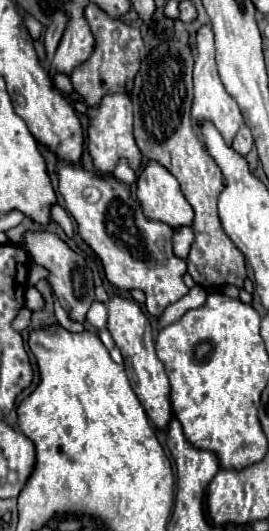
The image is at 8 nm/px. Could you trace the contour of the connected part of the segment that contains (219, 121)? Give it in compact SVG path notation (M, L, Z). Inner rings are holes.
M202 25L198 29L196 35L196 63L194 63L194 105L192 105L192 121L194 125L200 123L200 119L210 119L216 129L222 133L222 137L226 139L226 143L230 145L238 127L244 123L242 113L238 109L238 103L232 95L228 95L228 91L224 89L224 83L218 77L218 69L216 69L216 61L214 61L214 33L210 25Z

